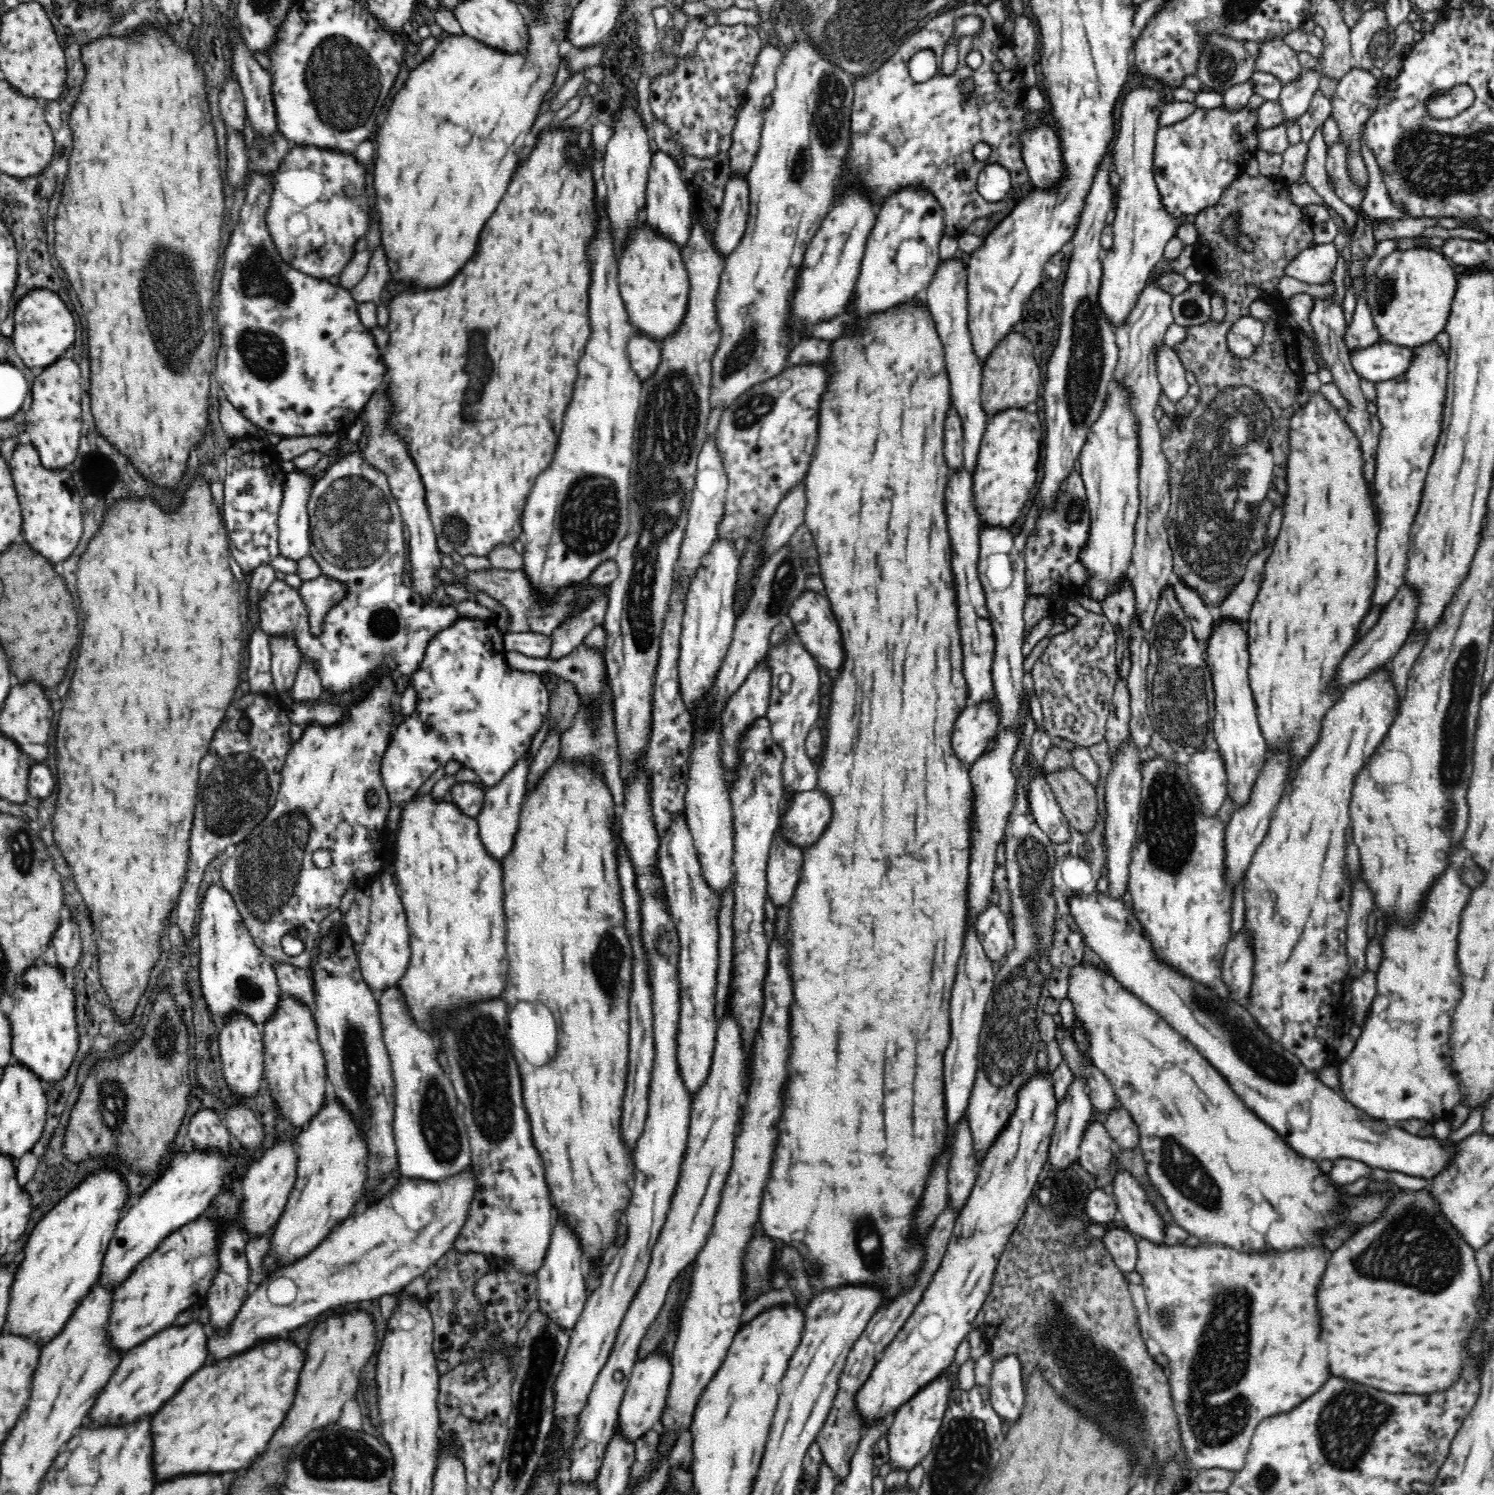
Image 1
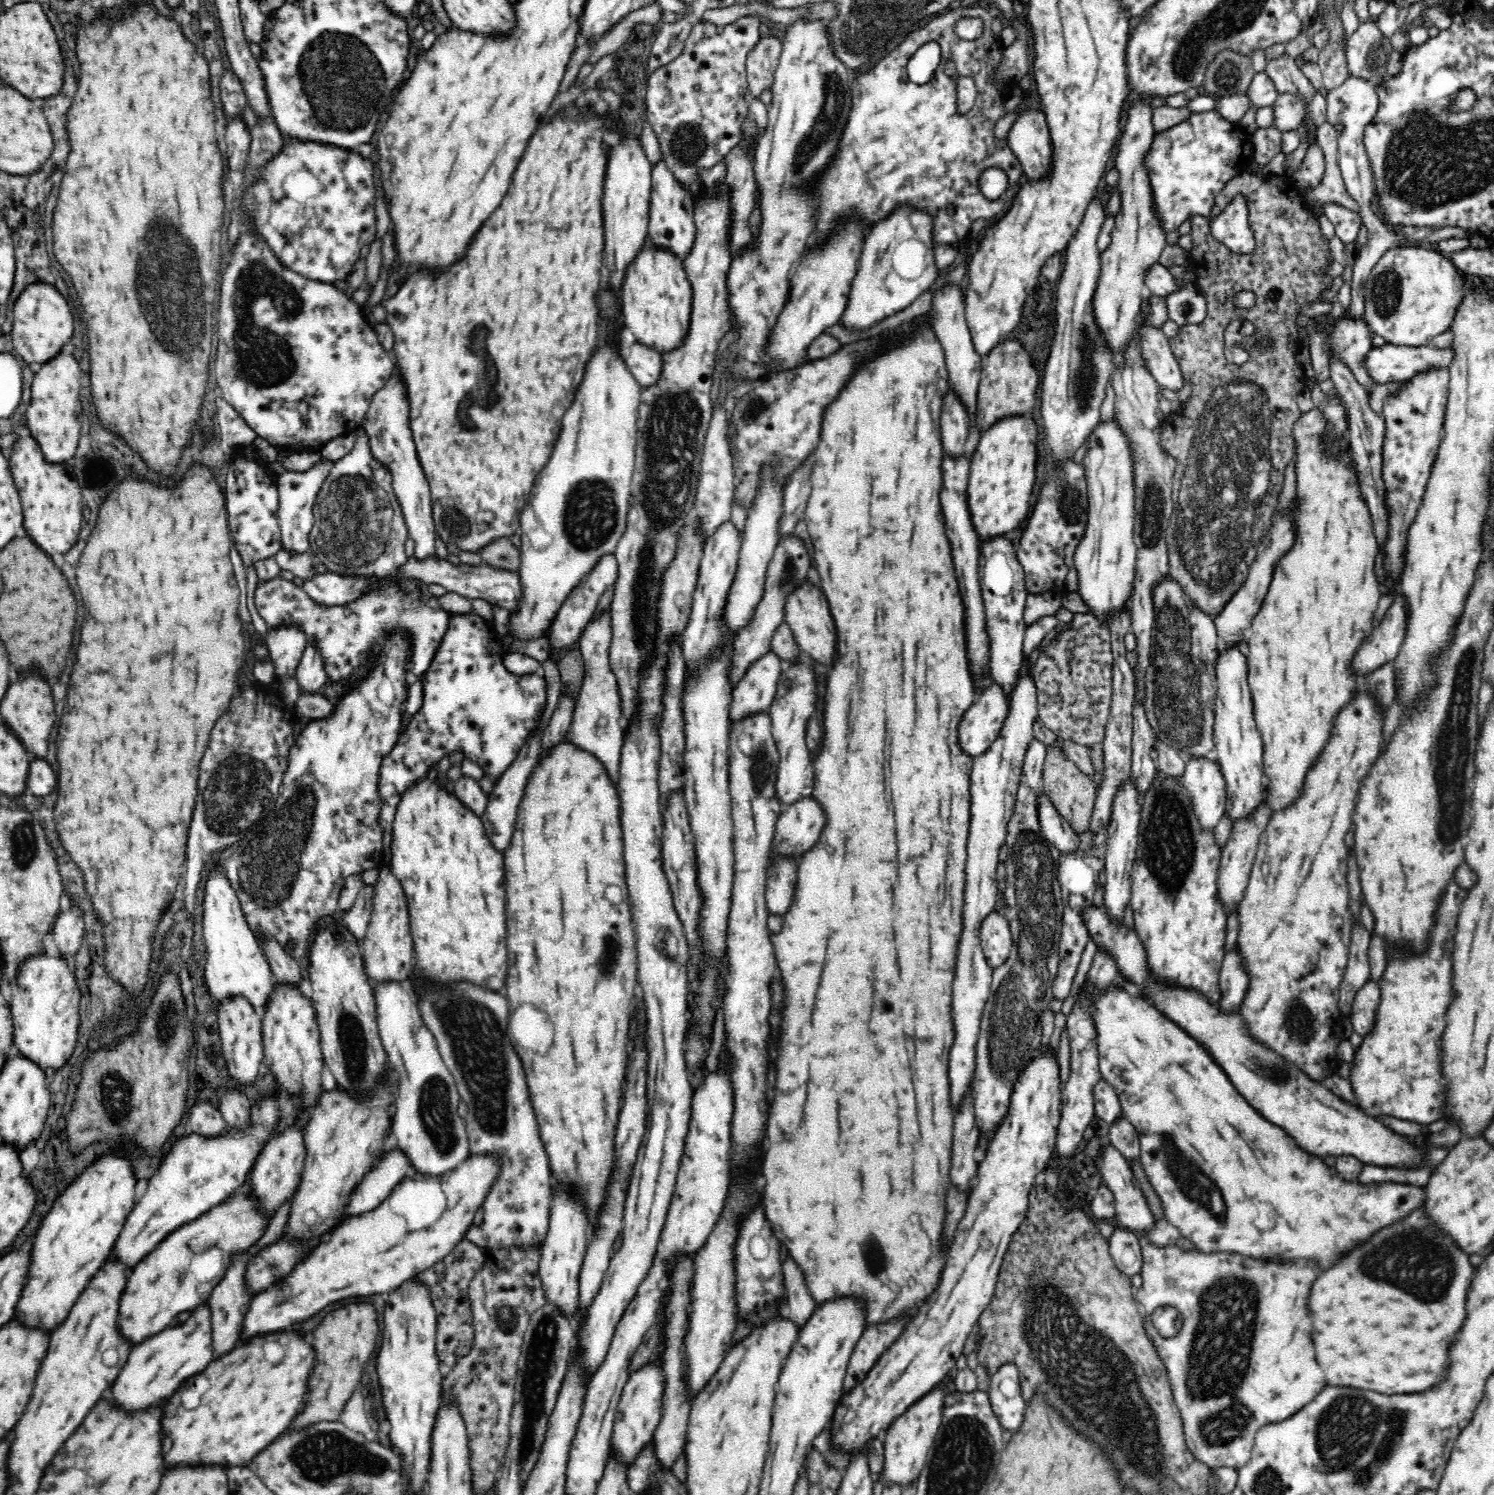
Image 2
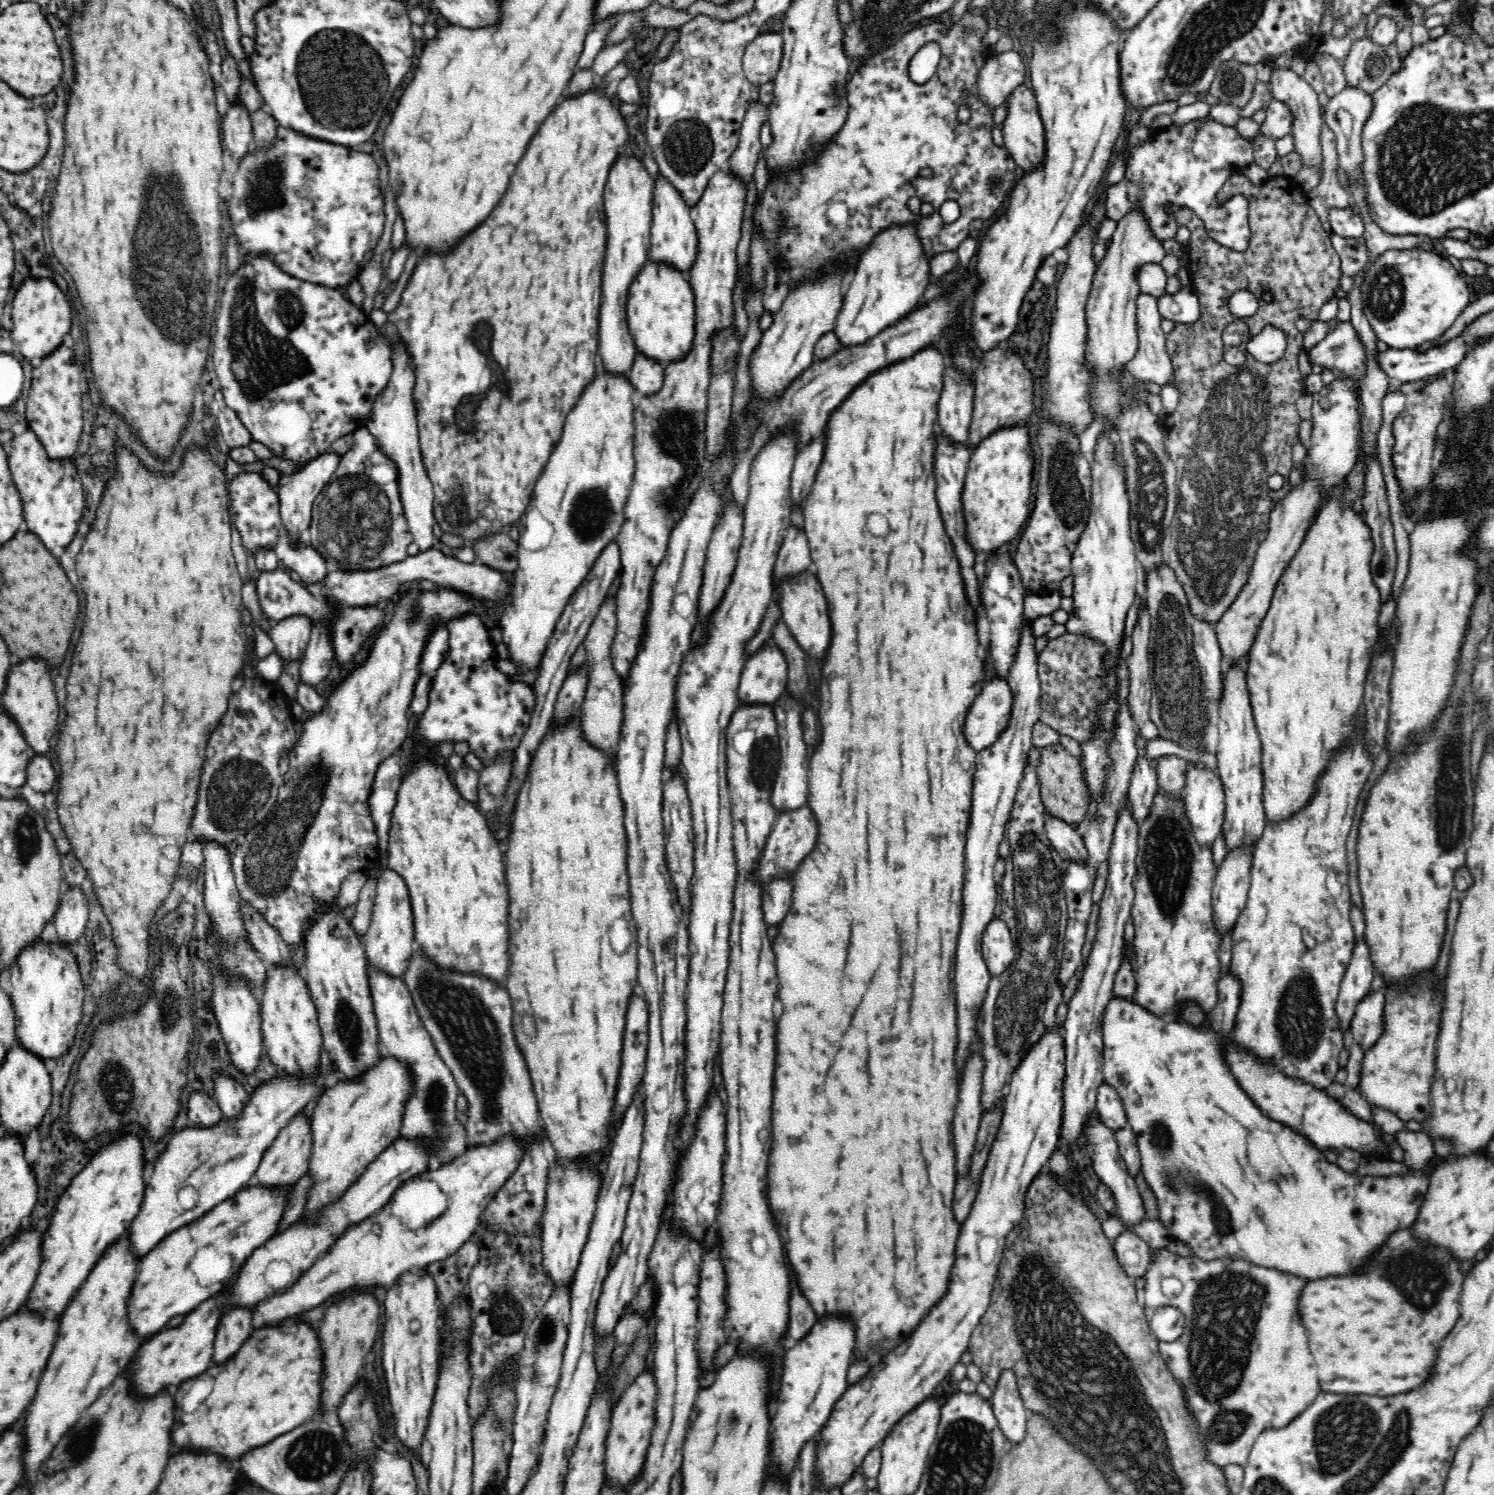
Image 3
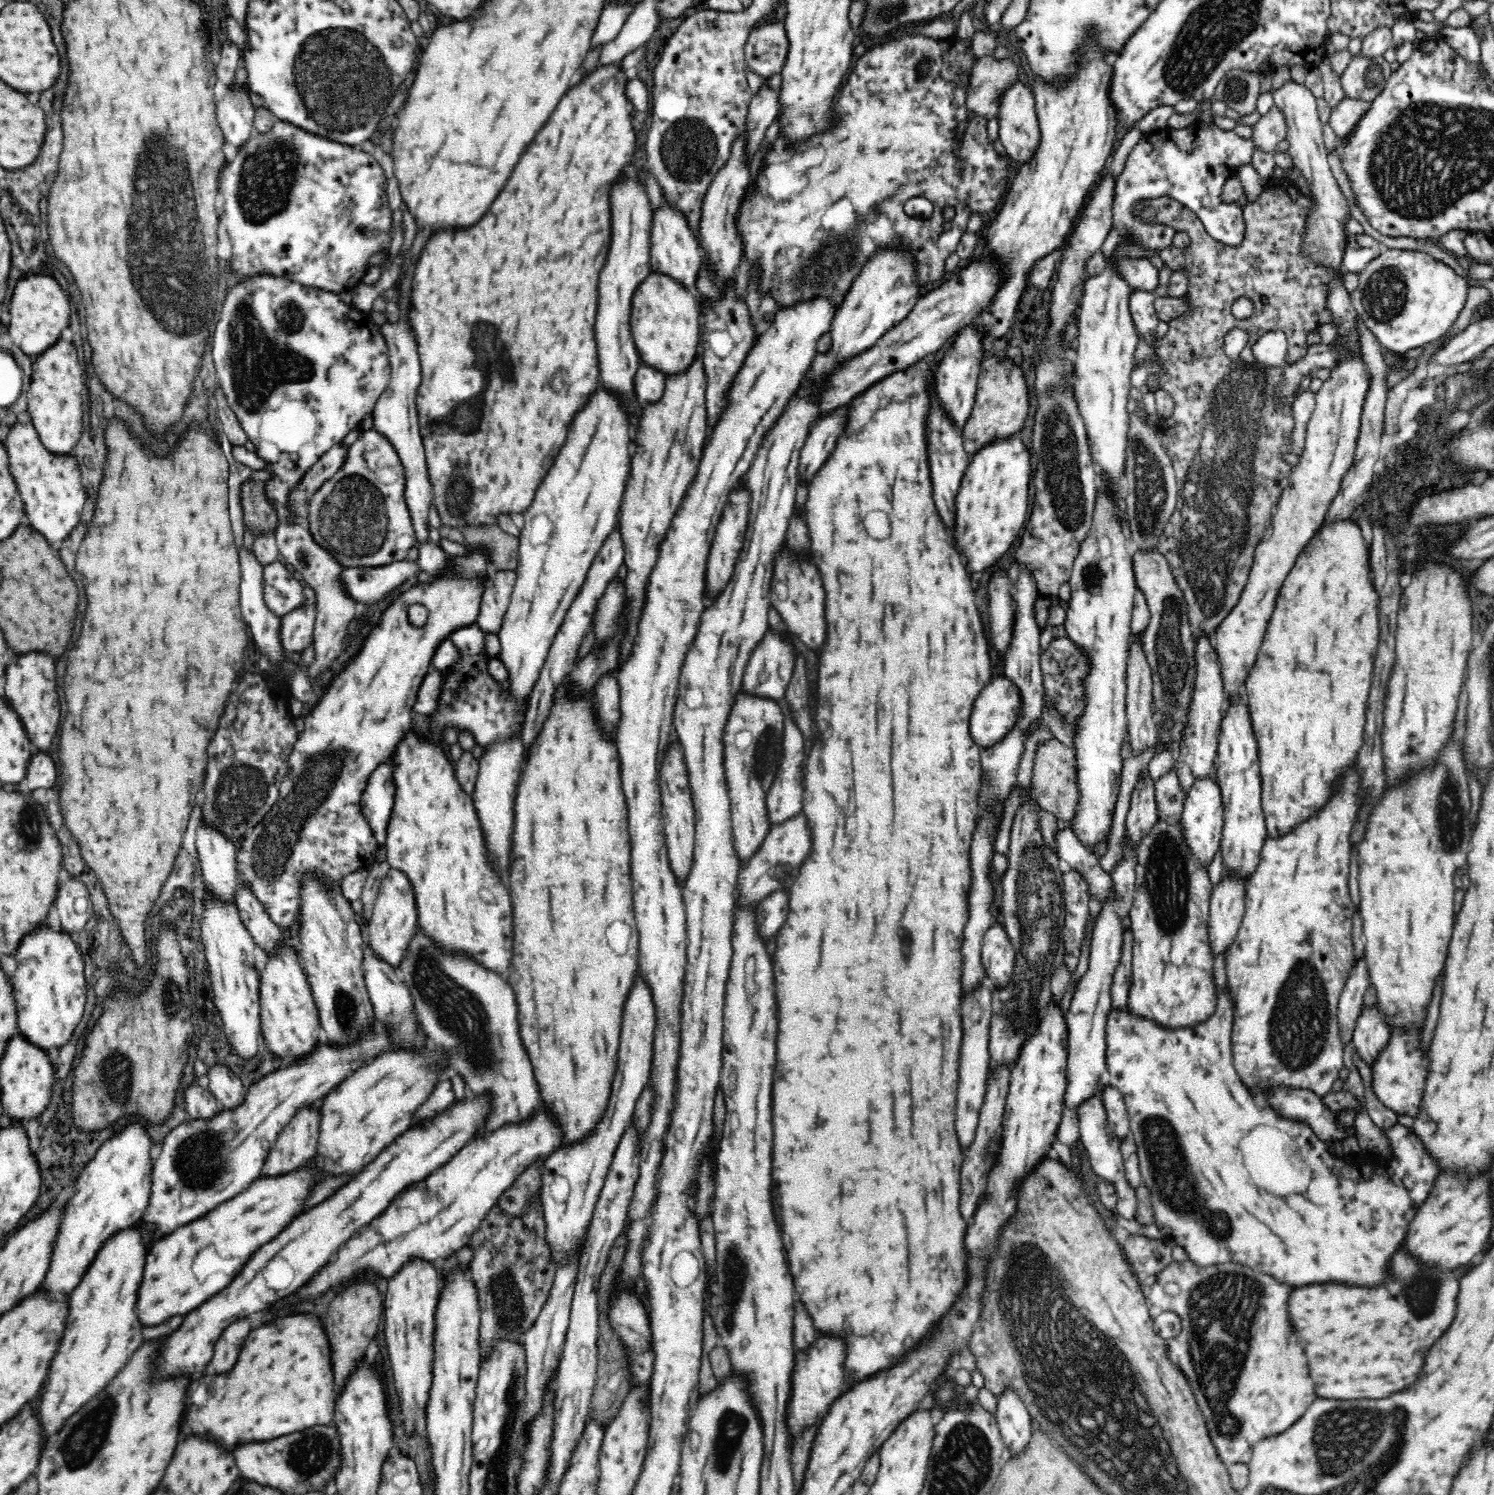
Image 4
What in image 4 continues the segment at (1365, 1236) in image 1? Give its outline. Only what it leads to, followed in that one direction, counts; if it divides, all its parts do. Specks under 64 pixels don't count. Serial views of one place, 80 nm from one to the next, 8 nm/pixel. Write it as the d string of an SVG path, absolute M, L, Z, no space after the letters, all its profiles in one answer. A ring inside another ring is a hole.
M1400 1246L1398 1254L1392 1257L1392 1266L1394 1266L1394 1274L1396 1274L1396 1280L1386 1286L1386 1288L1378 1288L1376 1292L1368 1292L1362 1288L1352 1288L1352 1286L1344 1286L1344 1284L1324 1284L1324 1286L1304 1286L1304 1288L1296 1288L1290 1298L1288 1298L1288 1314L1290 1314L1290 1326L1298 1332L1300 1340L1302 1340L1302 1348L1308 1356L1308 1374L1310 1378L1314 1380L1314 1392L1316 1396L1320 1398L1332 1398L1332 1400L1356 1400L1356 1398L1372 1398L1372 1400L1378 1400L1378 1398L1388 1398L1390 1394L1398 1392L1398 1390L1404 1390L1406 1386L1414 1384L1422 1366L1424 1366L1424 1354L1426 1354L1426 1348L1430 1348L1446 1330L1448 1330L1448 1324L1454 1320L1456 1314L1456 1298L1458 1296L1459 1283L1458 1280L1452 1280L1450 1274L1440 1269L1426 1269L1424 1265L1414 1266L1414 1259L1407 1254L1407 1251Z

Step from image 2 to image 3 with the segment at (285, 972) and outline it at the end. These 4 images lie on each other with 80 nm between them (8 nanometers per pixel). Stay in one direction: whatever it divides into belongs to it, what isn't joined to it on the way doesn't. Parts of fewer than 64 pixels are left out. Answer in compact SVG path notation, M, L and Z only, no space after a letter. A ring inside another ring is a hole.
M242 899L240 915L252 946L262 952L266 962L270 962L268 968L284 966L290 962L290 946L274 927L265 922L265 916L257 908Z

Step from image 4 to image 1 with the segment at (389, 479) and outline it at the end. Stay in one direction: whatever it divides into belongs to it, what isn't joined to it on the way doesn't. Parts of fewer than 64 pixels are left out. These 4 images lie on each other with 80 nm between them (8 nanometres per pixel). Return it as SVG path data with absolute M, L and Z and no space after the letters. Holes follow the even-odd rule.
M356 447L350 453L344 456L340 456L338 459L331 462L331 464L322 472L322 476L318 478L311 490L310 500L308 501L308 512L310 515L310 536L311 536L311 552L315 553L318 557L318 564L321 566L324 574L345 584L347 586L347 595L338 604L335 604L332 609L328 610L324 616L322 616L322 626L320 626L320 632L318 634L311 633L311 626L309 623L309 612L306 608L304 599L300 594L298 588L294 588L285 580L276 579L268 588L266 592L260 596L258 600L258 616L260 617L259 624L264 629L269 637L284 636L296 637L296 645L302 653L302 657L312 659L314 661L314 667L318 669L318 675L320 675L320 681L323 689L330 692L346 692L350 690L352 686L358 686L362 684L364 680L372 678L372 674L376 670L380 670L383 666L398 667L400 674L411 676L420 668L420 664L424 662L426 658L426 650L428 650L428 643L434 640L434 635L438 634L441 630L448 628L453 624L455 620L458 620L460 615L458 612L450 606L443 607L439 604L431 604L422 595L417 594L414 590L408 590L408 588L402 583L402 574L404 574L404 564L406 564L406 548L404 547L404 522L401 517L401 510L399 509L397 500L392 494L389 487L388 477L377 468L374 468L371 464L368 464L363 459L363 450Z

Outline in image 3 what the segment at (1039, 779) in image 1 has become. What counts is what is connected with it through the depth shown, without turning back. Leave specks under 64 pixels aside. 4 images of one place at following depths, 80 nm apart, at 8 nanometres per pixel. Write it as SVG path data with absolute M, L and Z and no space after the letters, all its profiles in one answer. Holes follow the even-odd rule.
M1045 812L1045 827L1055 851L1065 862L1088 863L1088 851L1084 839L1075 831L1075 826Z

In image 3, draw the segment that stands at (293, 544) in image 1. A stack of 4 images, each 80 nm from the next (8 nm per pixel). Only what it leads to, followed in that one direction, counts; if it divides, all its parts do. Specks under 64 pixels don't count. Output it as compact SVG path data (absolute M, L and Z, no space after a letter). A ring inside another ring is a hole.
M328 451L311 460L302 470L291 475L281 475L278 486L275 488L279 496L279 509L283 526L287 528L293 540L306 539L312 520L312 502L318 493L331 480L336 472L342 454Z

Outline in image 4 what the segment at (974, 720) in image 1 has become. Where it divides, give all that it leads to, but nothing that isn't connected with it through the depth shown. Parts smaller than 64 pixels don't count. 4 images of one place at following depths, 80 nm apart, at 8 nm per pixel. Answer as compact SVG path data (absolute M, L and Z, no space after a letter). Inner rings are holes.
M1005 676L993 679L986 685L974 701L970 716L970 732L974 742L982 748L994 746L1000 742L1022 718L1024 704L1018 687Z

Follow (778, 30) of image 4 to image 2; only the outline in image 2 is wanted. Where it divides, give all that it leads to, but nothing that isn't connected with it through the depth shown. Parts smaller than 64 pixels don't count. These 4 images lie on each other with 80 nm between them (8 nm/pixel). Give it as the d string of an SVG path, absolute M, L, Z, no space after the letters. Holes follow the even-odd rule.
M774 36L763 37L746 56L749 93L753 96L758 97L762 90L771 88L782 47L782 39Z

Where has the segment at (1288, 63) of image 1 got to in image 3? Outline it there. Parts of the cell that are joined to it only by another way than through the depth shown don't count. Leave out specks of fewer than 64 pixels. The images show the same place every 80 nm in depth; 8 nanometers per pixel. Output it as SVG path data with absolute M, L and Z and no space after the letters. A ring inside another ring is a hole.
M1291 68L1289 70L1277 70L1271 73L1272 96L1273 99L1288 105L1290 113L1292 113L1292 135L1294 152L1298 153L1302 161L1302 167L1306 166L1311 170L1317 170L1321 174L1321 181L1326 176L1326 169L1324 169L1324 156L1321 147L1321 130L1324 126L1325 119L1320 113L1320 105L1318 104L1318 95L1312 89L1304 78L1298 77L1295 71Z

